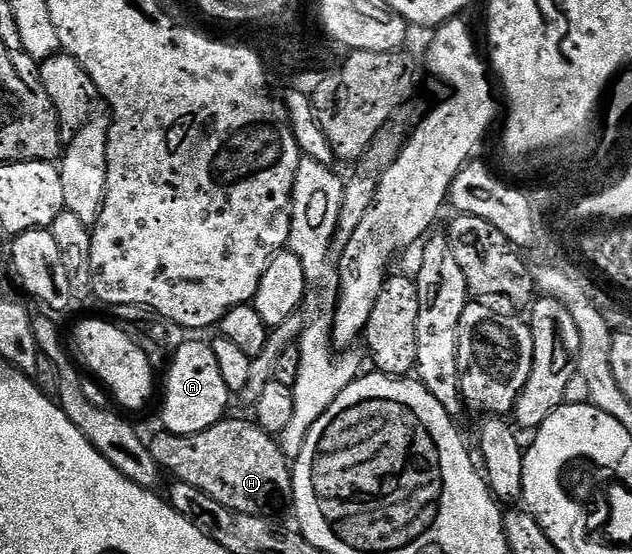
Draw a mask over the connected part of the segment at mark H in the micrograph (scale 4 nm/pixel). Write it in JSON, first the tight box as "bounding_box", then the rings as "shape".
{"bounding_box":[149,417,293,515],"shape":[[[224,417],[217,423],[200,434],[169,434],[159,432],[155,439],[150,439],[149,445],[153,460],[159,466],[160,471],[167,470],[172,479],[193,484],[193,488],[201,488],[205,496],[213,496],[217,504],[225,504],[233,512],[245,512],[246,514],[266,515],[267,510],[275,510],[283,501],[288,501],[293,490],[293,466],[280,443],[272,435],[257,425],[254,421],[246,422],[243,418]]]}

